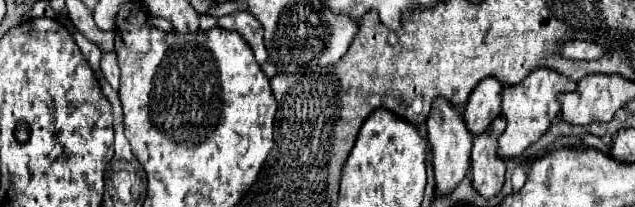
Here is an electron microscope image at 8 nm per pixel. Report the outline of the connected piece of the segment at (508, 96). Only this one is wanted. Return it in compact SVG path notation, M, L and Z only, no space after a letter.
M535 68L535 72L529 72L519 84L505 86L505 90L501 92L501 114L507 118L507 128L499 136L499 158L517 158L525 152L525 148L535 144L561 112L557 96L563 92L573 92L575 88L577 84L573 80L549 68Z

